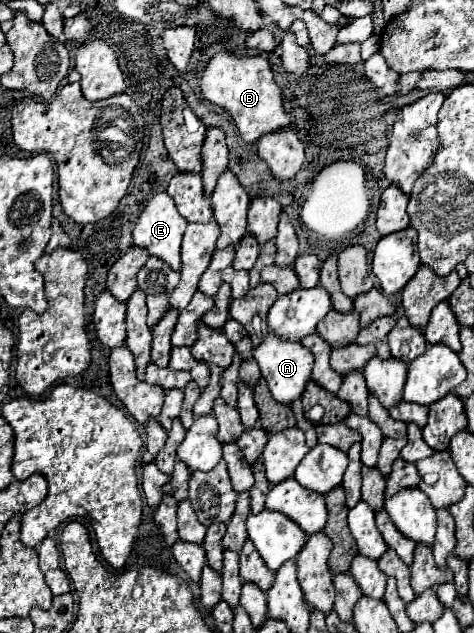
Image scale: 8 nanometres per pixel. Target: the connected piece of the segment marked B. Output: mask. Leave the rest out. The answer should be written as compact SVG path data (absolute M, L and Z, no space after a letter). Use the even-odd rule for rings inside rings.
M228 50L216 52L204 68L200 90L206 100L230 112L232 120L240 130L242 140L248 144L256 142L262 134L274 132L290 124L290 118L282 108L282 92L274 80L268 60L262 54L236 56L234 52L228 52Z

